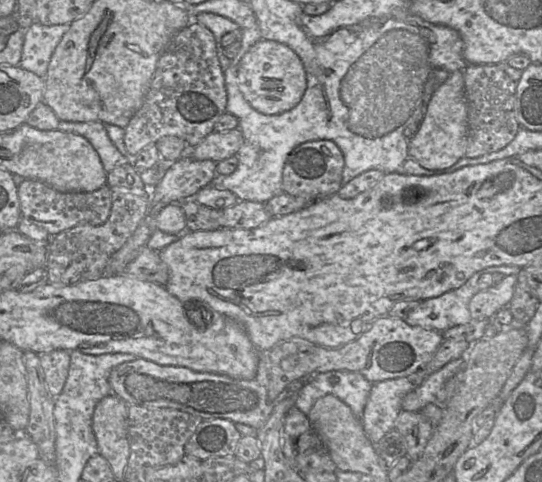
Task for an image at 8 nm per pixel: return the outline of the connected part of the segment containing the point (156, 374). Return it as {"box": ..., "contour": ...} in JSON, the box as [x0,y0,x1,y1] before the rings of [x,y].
{"box":[108,352,275,430],"contour":[[[263,352],[259,354],[257,372],[251,380],[196,372],[181,366],[163,366],[138,358],[114,367],[110,371],[108,381],[113,393],[128,405],[148,409],[171,408],[198,416],[203,420],[222,418],[258,430],[266,424],[275,406],[275,402],[268,397],[270,370],[269,355]]]}

